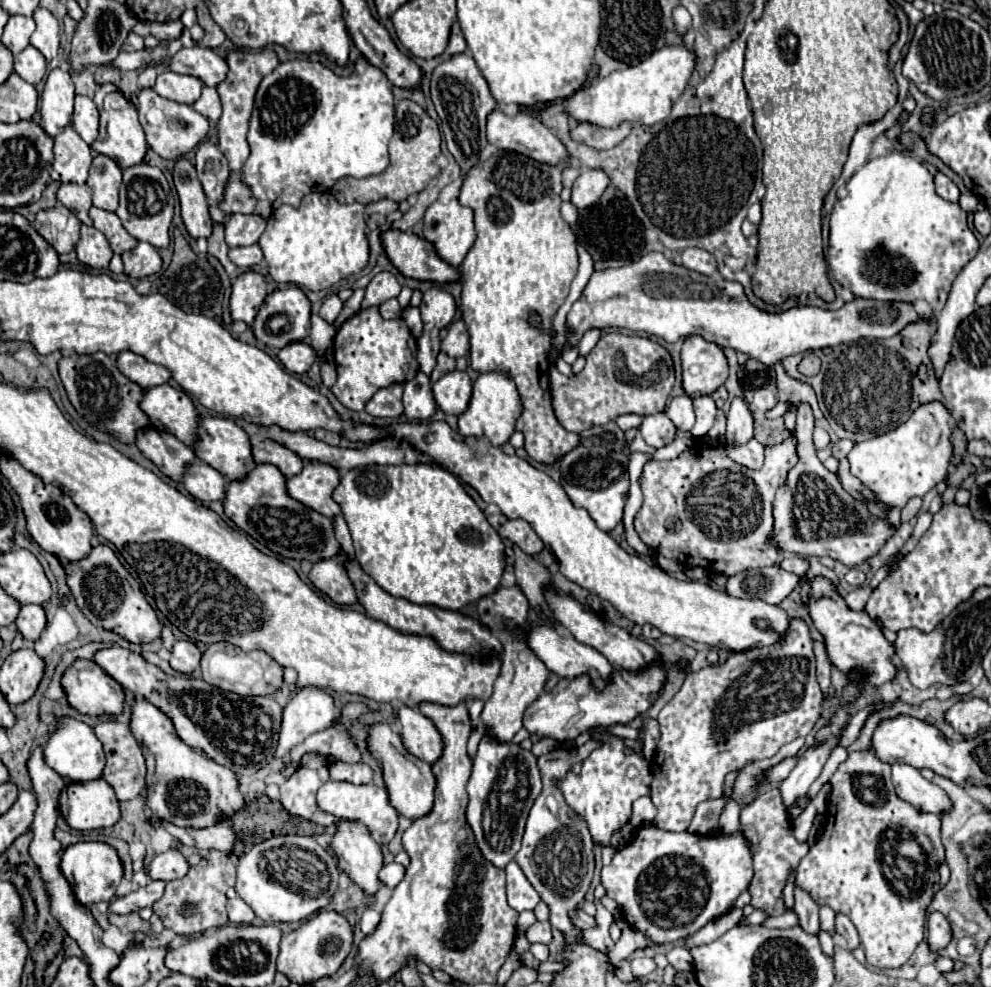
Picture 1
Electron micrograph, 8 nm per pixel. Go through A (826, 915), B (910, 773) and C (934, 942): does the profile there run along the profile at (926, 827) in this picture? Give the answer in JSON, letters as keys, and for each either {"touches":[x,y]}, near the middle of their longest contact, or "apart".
{"A":{"touches":[829,906]},"B":{"touches":[907,801]},"C":{"touches":[925,926]}}

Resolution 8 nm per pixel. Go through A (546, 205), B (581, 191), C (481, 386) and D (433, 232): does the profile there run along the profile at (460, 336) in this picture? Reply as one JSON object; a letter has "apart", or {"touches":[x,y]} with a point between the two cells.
{"A":{"touches":[468,335]},"B":"apart","C":"apart","D":"apart"}

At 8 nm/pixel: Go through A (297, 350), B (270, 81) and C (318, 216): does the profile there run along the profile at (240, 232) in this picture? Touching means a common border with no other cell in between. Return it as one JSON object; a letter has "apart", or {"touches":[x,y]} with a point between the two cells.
{"A":"apart","B":{"touches":[260,215]},"C":{"touches":[263,231]}}

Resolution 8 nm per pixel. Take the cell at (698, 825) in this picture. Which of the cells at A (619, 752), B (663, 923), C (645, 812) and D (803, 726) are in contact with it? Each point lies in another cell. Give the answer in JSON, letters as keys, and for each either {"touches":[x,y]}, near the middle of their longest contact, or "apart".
{"A":"apart","B":{"touches":[702,834]},"C":"apart","D":{"touches":[700,804]}}

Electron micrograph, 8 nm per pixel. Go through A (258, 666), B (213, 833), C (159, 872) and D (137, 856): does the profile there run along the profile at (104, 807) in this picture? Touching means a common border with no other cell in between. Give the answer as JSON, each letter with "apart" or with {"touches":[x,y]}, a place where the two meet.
{"A":"apart","B":"apart","C":"apart","D":"apart"}

